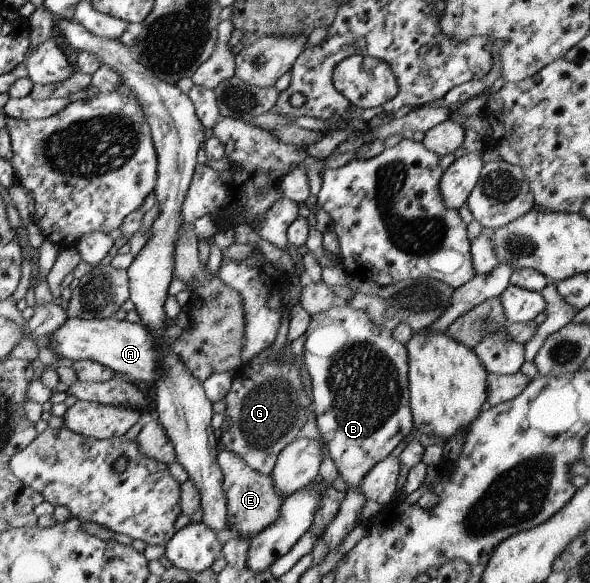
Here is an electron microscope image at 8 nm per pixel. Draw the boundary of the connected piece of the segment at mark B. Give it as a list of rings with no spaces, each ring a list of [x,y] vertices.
[[[336,303],[321,313],[310,315],[309,327],[305,329],[301,341],[297,344],[310,379],[312,411],[319,437],[335,464],[338,475],[349,486],[337,513],[319,536],[327,547],[327,553],[337,547],[361,520],[365,499],[359,493],[359,483],[363,475],[376,463],[389,456],[399,441],[405,440],[414,428],[408,400],[407,351],[404,345],[393,339],[391,333],[392,331],[371,323],[365,311],[351,309],[348,303]]]

